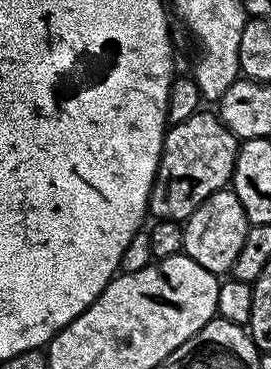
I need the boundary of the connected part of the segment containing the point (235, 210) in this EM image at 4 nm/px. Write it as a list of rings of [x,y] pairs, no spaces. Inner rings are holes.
[[[230,187],[222,189],[209,195],[209,199],[205,199],[205,203],[201,203],[201,207],[197,207],[197,211],[193,211],[193,215],[187,218],[183,225],[183,252],[189,259],[201,263],[205,271],[216,275],[230,274],[237,255],[241,255],[241,243],[245,243],[248,228],[249,222],[245,215],[245,207],[241,207],[241,199],[237,199],[237,195]]]

